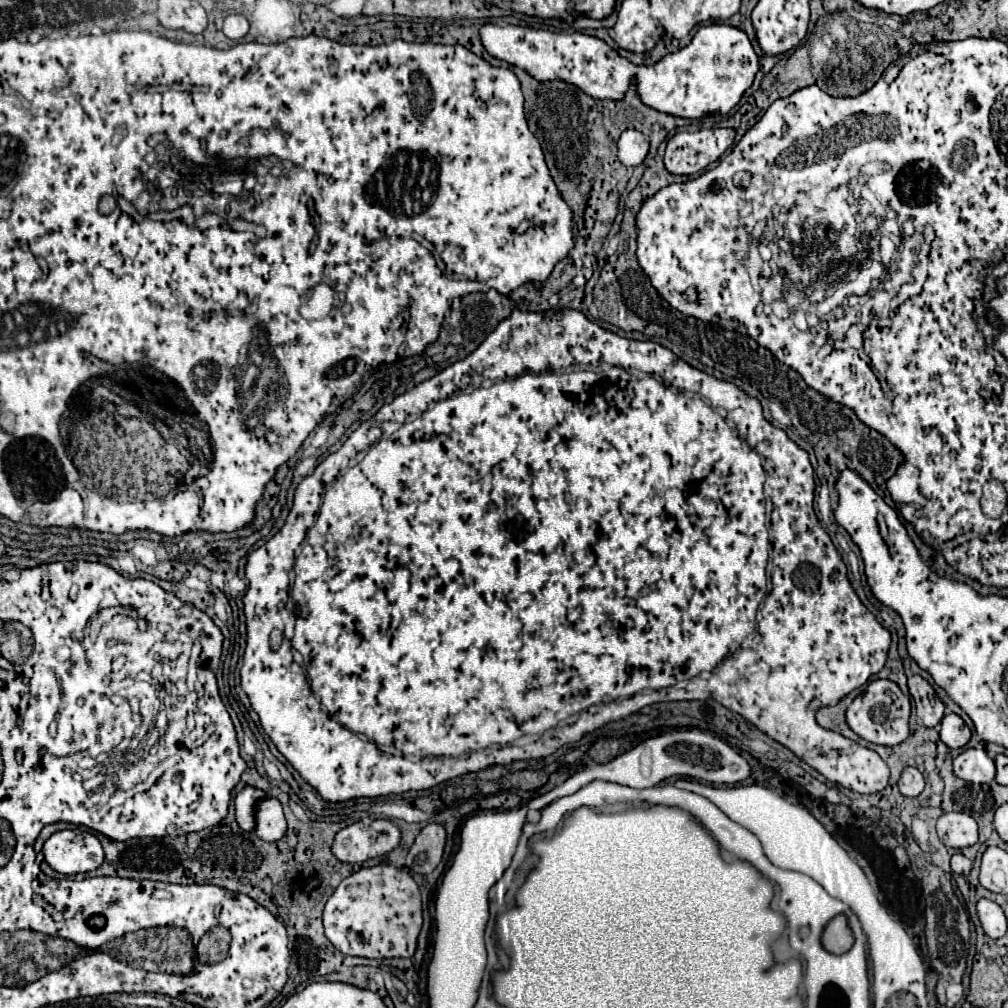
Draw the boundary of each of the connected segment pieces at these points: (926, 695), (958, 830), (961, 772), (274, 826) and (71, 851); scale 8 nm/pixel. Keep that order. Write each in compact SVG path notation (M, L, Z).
M920 675L908 677L908 689L916 705L916 713L926 727L936 727L944 717L944 703L938 699L934 689Z
M942 813L938 817L936 831L940 841L952 849L970 847L978 841L978 825L966 813Z
M964 749L954 759L954 775L968 783L990 783L996 775L994 761L984 749Z
M268 795L260 801L256 801L254 821L256 821L254 833L262 841L278 841L286 833L286 819L282 813L282 805L276 797Z
M68 829L54 833L44 843L44 859L46 863L66 875L86 873L98 869L104 861L104 851L100 841L82 829Z

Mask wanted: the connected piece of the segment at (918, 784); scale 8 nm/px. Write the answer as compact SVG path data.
M906 767L902 771L902 777L898 781L898 789L902 795L906 797L916 797L922 793L924 789L924 777L916 767Z

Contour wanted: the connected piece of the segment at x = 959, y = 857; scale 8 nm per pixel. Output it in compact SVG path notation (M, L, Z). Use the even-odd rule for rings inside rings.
M954 853L952 859L950 859L950 867L958 875L968 875L970 869L972 869L972 861L968 857L964 857L962 853Z

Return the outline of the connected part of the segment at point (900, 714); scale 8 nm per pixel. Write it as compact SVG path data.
M874 679L868 683L862 695L858 695L852 705L846 709L846 721L850 729L862 739L878 745L898 745L908 737L908 719L910 719L910 699L900 691L894 681Z

